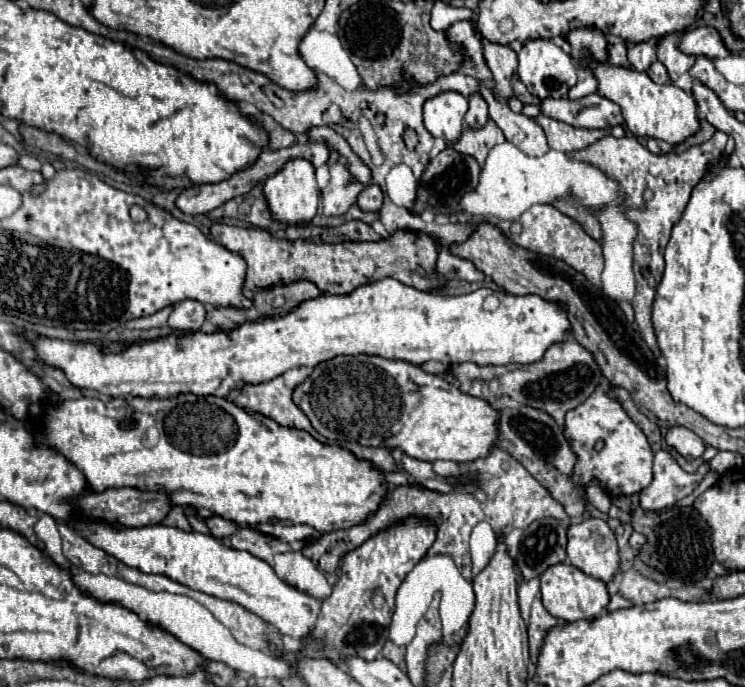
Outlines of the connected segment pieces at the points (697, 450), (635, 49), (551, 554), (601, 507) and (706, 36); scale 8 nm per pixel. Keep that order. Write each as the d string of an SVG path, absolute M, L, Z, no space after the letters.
M675 426L669 428L667 436L665 436L667 444L673 446L683 458L701 458L701 454L705 452L705 442L691 430L683 428L683 426Z
M649 42L627 46L627 58L631 62L631 68L637 70L637 72L645 72L657 60L655 50L651 48Z
M543 518L525 528L519 544L517 564L525 580L539 578L549 566L565 560L567 528L555 518Z
M591 482L591 484L589 484L589 488L587 488L587 500L589 500L599 512L603 512L603 514L607 514L609 508L613 506L613 504L611 504L611 498L607 496L607 492L605 492L597 482Z
M691 28L681 36L679 50L689 56L707 56L711 60L715 58L725 58L729 52L721 44L721 38L715 28Z

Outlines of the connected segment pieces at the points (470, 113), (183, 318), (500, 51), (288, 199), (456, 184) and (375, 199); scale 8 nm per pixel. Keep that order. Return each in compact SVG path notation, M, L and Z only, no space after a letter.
M473 94L469 98L469 110L467 110L465 120L467 120L471 130L479 130L479 128L483 128L487 124L487 120L489 120L487 102L483 98L479 98L479 94Z
M183 300L173 306L167 326L173 330L189 330L195 332L201 328L205 320L205 308L197 300Z
M487 42L485 48L485 62L493 74L493 80L495 80L495 92L507 100L513 96L513 90L511 90L511 76L517 68L517 54L509 48L509 46L501 46L501 44L491 44Z
M305 158L287 160L279 172L275 172L273 176L269 176L265 180L263 190L265 190L265 198L269 202L269 210L271 210L275 220L305 226L317 214L319 186L317 186L317 180L315 180L315 168Z
M451 144L437 154L425 168L423 176L419 178L419 186L417 186L417 198L413 202L413 206L409 208L411 214L421 216L427 208L431 208L435 214L443 214L443 216L455 216L453 212L457 212L457 204L461 202L461 196L467 194L469 190L475 190L479 184L479 174L481 168L475 162L475 158L471 156L463 156L457 154Z
M377 184L365 186L361 190L359 198L357 198L357 204L359 204L361 210L367 210L367 212L381 210L381 206L383 206L383 190Z

